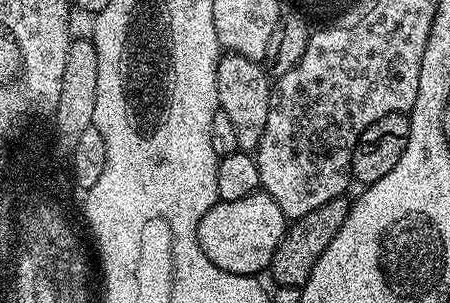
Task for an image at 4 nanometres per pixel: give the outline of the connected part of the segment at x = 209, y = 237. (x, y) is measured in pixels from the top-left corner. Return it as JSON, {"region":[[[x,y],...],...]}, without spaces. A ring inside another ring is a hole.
{"region":[[[261,189],[238,201],[217,201],[200,218],[198,241],[202,253],[206,253],[218,269],[235,275],[259,276],[260,271],[267,272],[271,268],[274,249],[278,249],[285,230],[286,220],[282,209],[278,209],[278,201]]]}

